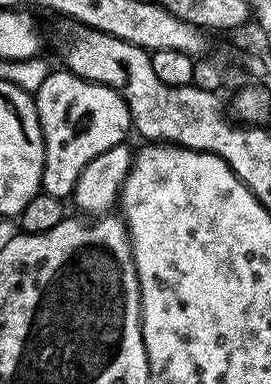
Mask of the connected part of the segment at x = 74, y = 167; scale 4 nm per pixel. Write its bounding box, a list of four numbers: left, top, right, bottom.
[32,69,132,200]

